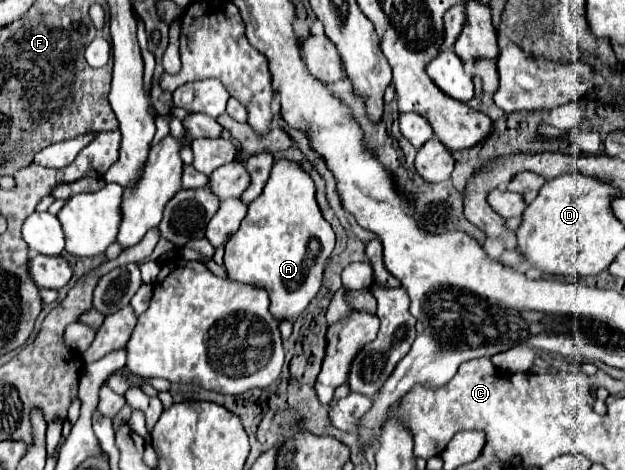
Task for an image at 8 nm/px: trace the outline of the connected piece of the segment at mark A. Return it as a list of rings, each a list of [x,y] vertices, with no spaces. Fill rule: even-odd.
[[[278,159],[262,195],[248,205],[246,219],[224,245],[224,267],[230,279],[266,289],[276,319],[298,317],[320,289],[334,241],[334,231],[316,203],[312,177],[296,161]]]

